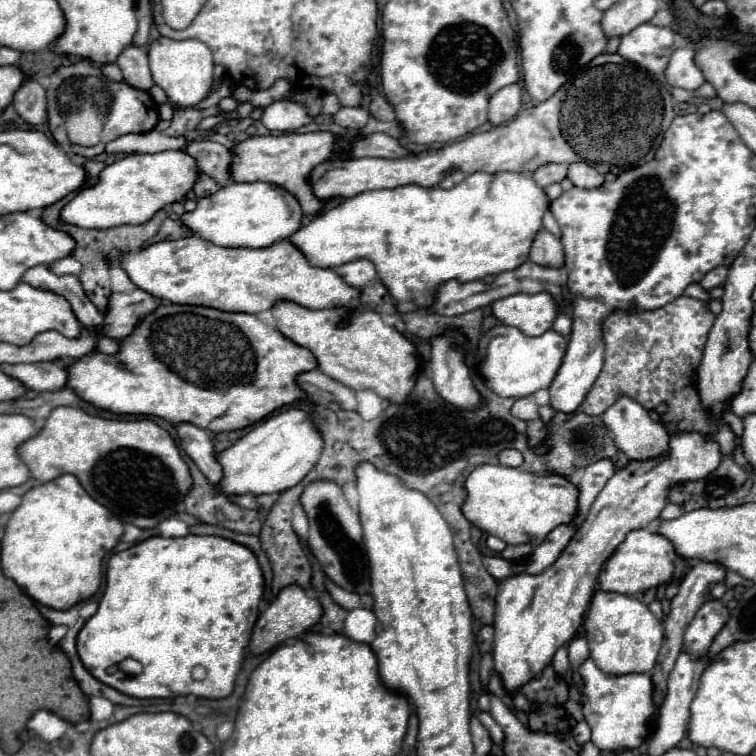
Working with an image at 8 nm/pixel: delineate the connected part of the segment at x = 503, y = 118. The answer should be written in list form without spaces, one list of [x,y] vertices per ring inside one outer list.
[[[511,84],[501,88],[489,100],[489,122],[493,126],[501,126],[509,122],[521,108],[521,88],[519,84]]]

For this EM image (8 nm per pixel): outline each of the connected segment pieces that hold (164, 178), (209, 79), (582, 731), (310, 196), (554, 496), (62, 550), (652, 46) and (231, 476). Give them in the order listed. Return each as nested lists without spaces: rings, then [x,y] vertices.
[[[169,150],[157,154],[129,154],[109,166],[99,176],[99,182],[91,188],[83,188],[77,196],[61,210],[61,218],[67,224],[81,228],[113,228],[123,224],[149,222],[157,210],[183,202],[201,178],[197,160],[183,150]]]
[[[159,38],[149,46],[149,66],[157,86],[161,86],[169,100],[179,106],[195,106],[199,104],[213,88],[213,54],[211,50],[199,40],[171,40]]]
[[[581,720],[581,722],[573,728],[573,738],[575,738],[577,742],[589,742],[589,740],[591,740],[591,728],[587,726],[585,720]]]
[[[331,132],[311,134],[281,134],[281,136],[251,136],[233,148],[231,176],[235,182],[269,182],[277,184],[297,196],[305,214],[315,216],[321,212],[325,202],[313,194],[309,174],[315,166],[335,158],[337,136]]]
[[[483,464],[467,476],[465,488],[465,518],[481,528],[485,534],[497,536],[511,546],[541,544],[553,528],[571,524],[579,514],[579,488],[559,474],[541,476],[501,464]]]
[[[61,474],[59,478],[25,492],[23,502],[9,518],[1,540],[1,566],[5,576],[15,580],[15,584],[35,602],[55,610],[67,610],[83,600],[89,600],[99,590],[103,558],[109,550],[113,550],[113,546],[117,546],[121,536],[123,522],[105,506],[95,502],[73,474]]]
[[[641,24],[621,38],[617,54],[663,78],[665,66],[673,54],[673,42],[675,32],[671,28]]]
[[[289,408],[265,418],[257,428],[247,432],[239,442],[217,454],[223,478],[217,484],[217,494],[225,496],[261,496],[279,494],[297,486],[319,460],[323,450],[321,434],[311,424],[307,412]]]

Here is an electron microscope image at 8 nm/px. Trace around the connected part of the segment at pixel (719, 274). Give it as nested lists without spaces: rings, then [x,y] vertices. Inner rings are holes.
[[[719,266],[719,268],[711,270],[709,274],[705,274],[705,278],[703,278],[699,284],[709,292],[711,288],[721,286],[721,284],[725,282],[725,278],[727,278],[727,268],[725,268],[725,266]]]

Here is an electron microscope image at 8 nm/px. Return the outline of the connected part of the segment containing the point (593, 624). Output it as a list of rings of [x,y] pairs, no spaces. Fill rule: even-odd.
[[[597,590],[583,626],[591,658],[605,674],[643,674],[651,672],[657,664],[663,642],[663,624],[649,612],[647,604],[637,598]]]

